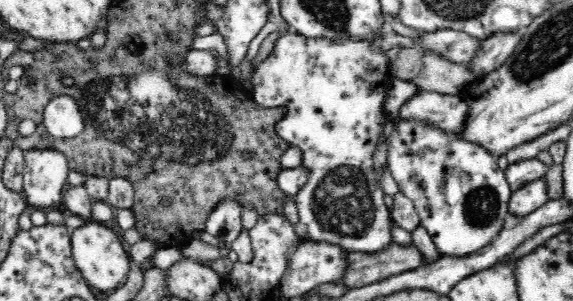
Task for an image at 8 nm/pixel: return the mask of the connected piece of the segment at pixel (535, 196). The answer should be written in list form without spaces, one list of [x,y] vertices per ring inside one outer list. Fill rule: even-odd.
[[[545,180],[532,181],[512,193],[510,213],[521,219],[536,209],[543,207],[550,197],[548,196]]]

